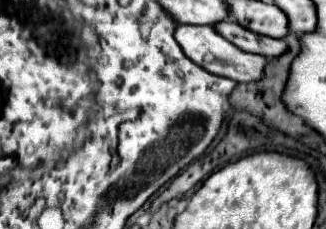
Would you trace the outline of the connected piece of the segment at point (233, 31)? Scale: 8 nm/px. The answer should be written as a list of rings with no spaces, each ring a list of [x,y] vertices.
[[[223,21],[223,23],[217,23],[215,29],[225,39],[229,39],[231,43],[235,43],[239,49],[251,51],[251,53],[257,53],[257,55],[263,55],[267,59],[279,57],[279,55],[283,55],[289,49],[289,45],[283,39],[273,39],[273,37],[265,37],[265,35],[253,33],[253,31],[241,27],[237,23]]]

